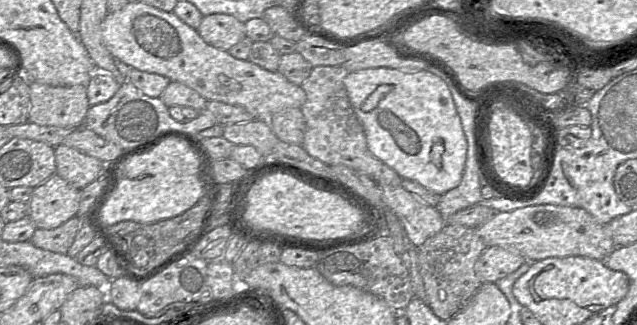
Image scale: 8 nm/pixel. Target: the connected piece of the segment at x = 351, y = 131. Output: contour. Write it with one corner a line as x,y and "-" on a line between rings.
316,66
313,67
309,77
302,83
301,87
306,93
306,101
301,111
306,121
306,133
302,147
313,157
327,165
346,165
371,177
381,186
401,186
403,180
396,171
387,164
376,158
369,150
363,127
353,109
344,78
349,74
342,66

